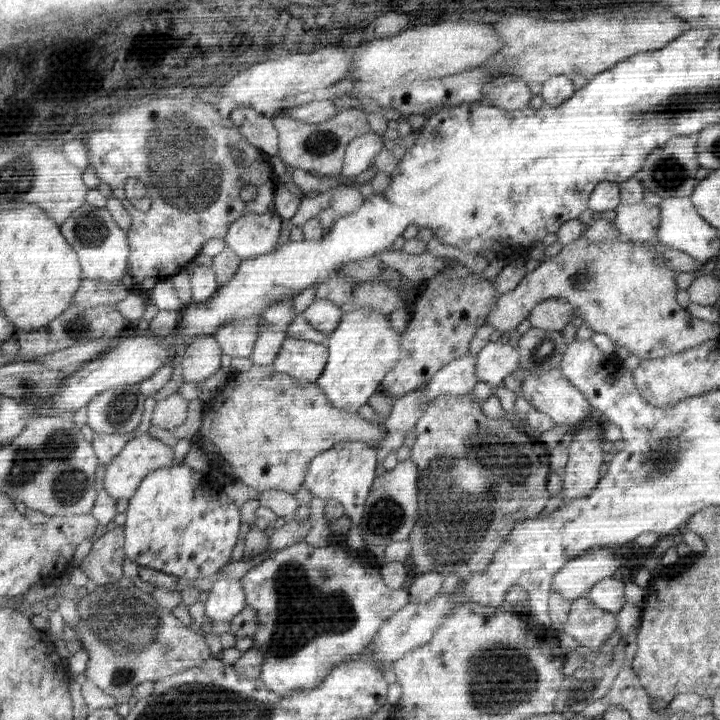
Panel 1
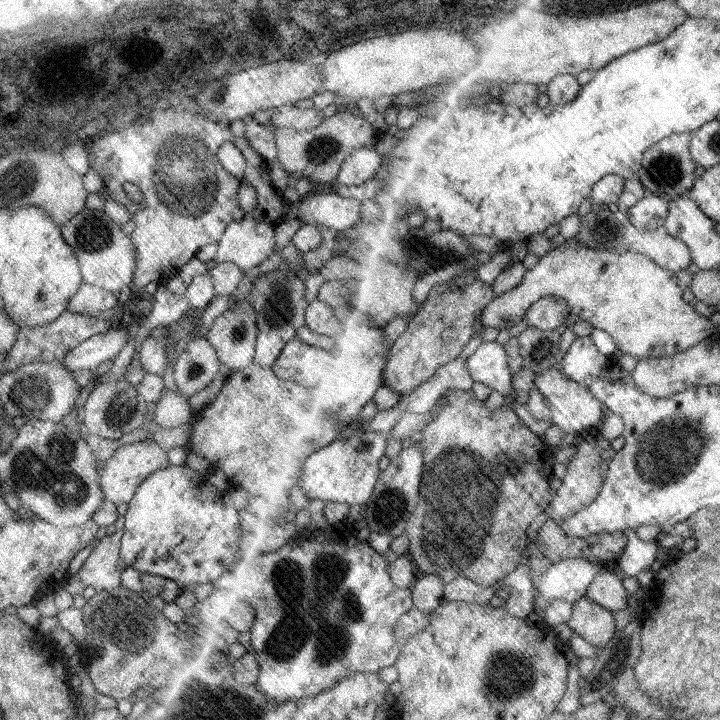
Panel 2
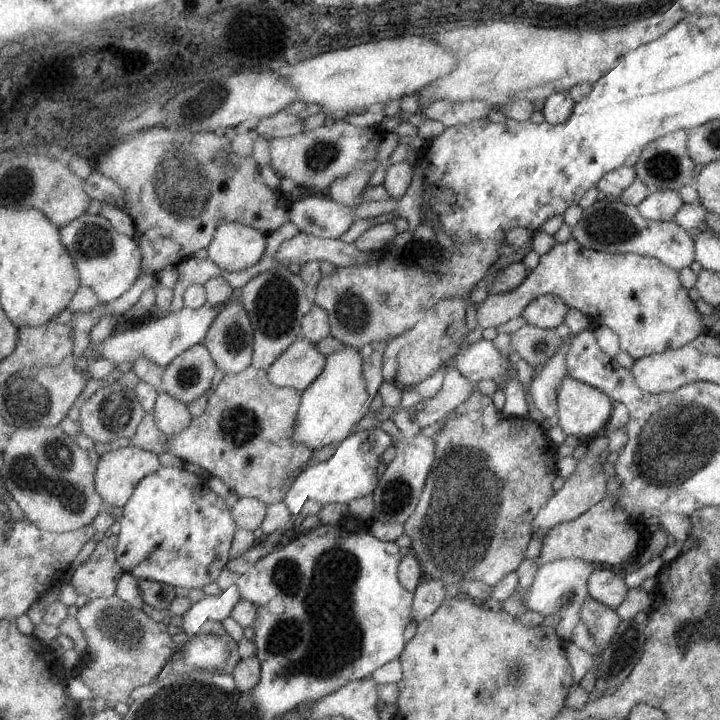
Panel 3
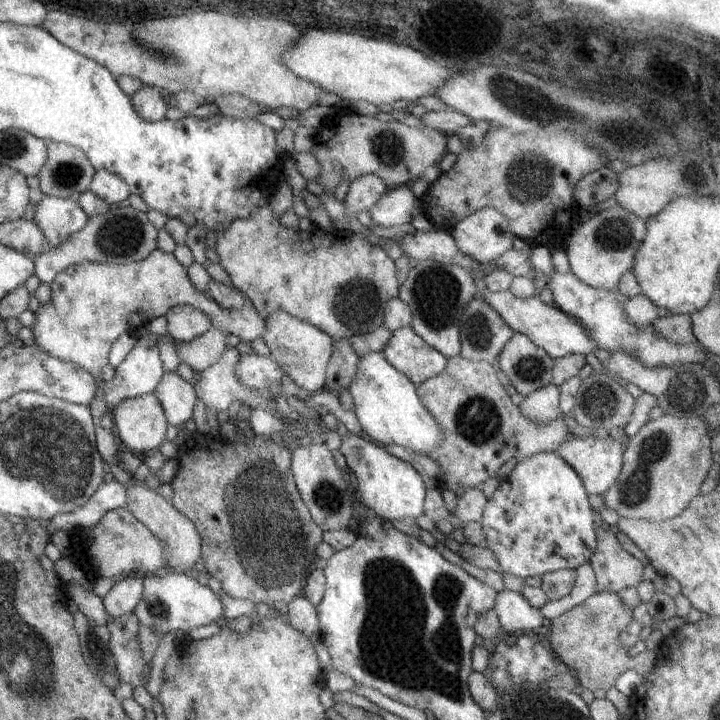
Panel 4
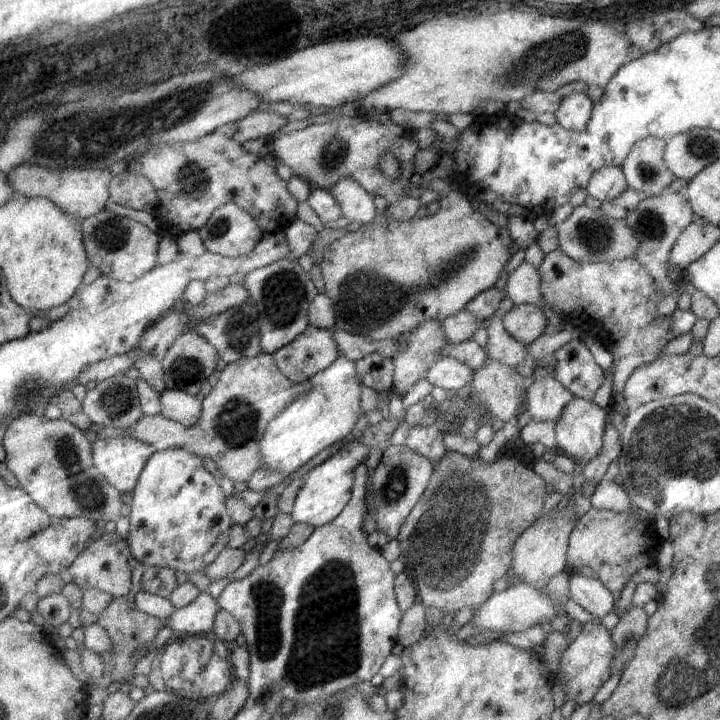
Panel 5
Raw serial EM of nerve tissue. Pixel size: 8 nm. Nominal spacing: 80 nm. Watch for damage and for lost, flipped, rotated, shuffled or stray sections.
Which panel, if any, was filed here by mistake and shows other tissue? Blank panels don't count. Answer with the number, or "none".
none

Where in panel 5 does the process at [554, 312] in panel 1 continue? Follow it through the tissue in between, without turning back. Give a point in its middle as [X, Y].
[524, 322]

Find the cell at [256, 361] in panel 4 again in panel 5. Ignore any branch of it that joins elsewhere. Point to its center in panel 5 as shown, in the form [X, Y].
[445, 373]

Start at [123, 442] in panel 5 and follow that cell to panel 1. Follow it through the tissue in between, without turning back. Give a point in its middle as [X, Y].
[143, 455]

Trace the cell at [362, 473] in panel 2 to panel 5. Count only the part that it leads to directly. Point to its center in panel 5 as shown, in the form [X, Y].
[326, 490]

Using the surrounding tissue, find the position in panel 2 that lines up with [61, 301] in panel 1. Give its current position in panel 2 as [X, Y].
[59, 305]

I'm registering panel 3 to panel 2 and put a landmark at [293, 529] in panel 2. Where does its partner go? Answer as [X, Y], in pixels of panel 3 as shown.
[298, 524]

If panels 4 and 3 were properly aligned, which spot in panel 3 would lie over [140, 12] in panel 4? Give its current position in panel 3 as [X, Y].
[572, 21]

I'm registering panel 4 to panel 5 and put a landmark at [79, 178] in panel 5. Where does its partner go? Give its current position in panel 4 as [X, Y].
[640, 178]

